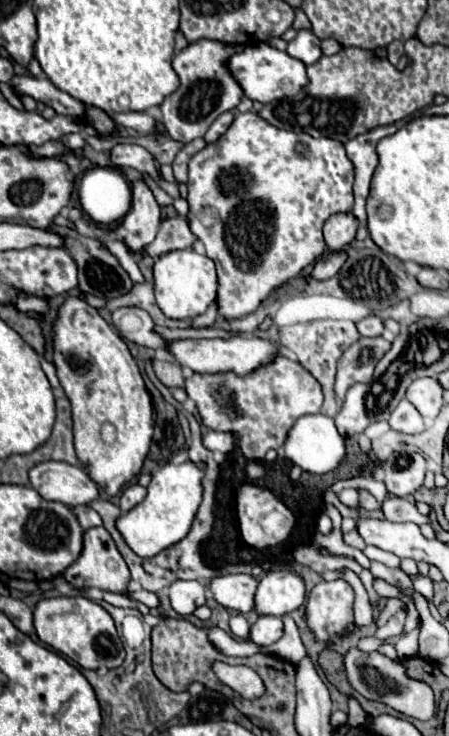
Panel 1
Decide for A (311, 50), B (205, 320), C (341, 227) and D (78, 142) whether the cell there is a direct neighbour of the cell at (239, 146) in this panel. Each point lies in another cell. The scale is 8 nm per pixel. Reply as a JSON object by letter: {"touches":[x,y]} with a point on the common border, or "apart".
{"A":"apart","B":{"touches":[217,308]},"C":{"touches":[324,223]},"D":"apart"}

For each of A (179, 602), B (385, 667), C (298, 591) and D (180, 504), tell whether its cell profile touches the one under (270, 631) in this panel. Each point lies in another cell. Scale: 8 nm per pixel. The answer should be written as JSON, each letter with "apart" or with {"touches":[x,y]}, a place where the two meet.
{"A":"apart","B":"apart","C":{"touches":[269,615]},"D":"apart"}

